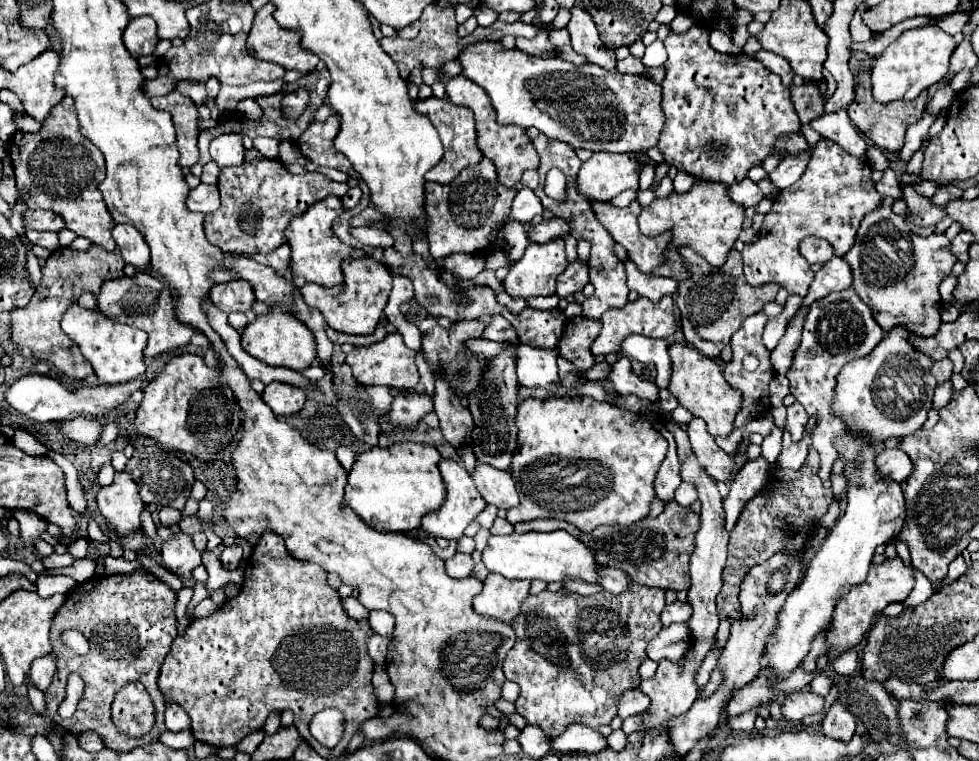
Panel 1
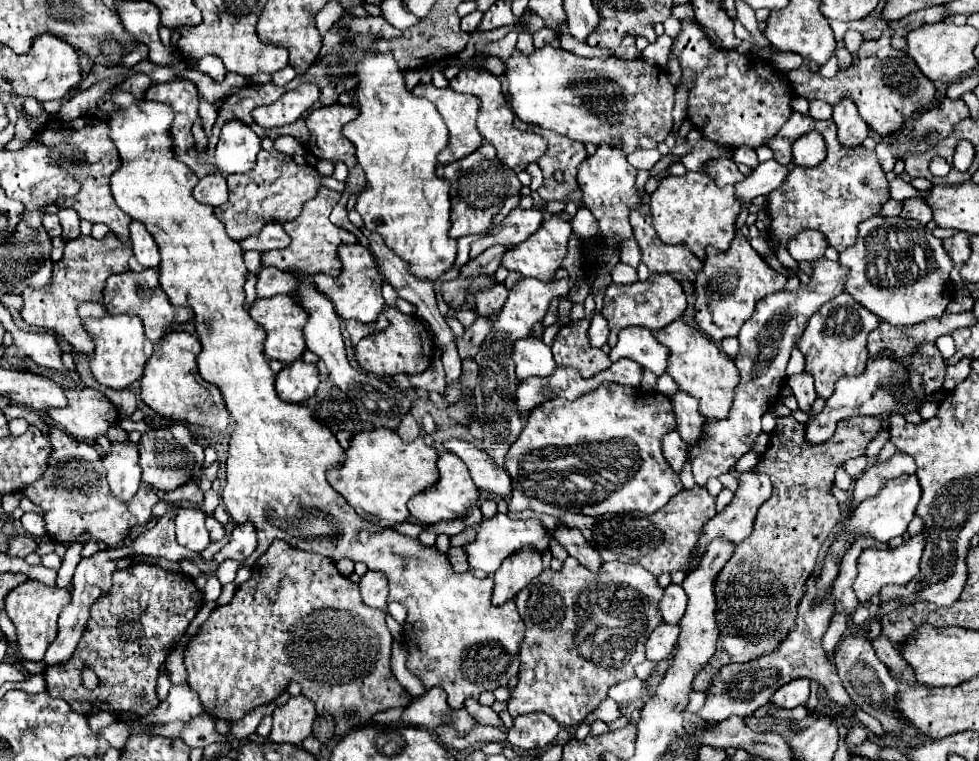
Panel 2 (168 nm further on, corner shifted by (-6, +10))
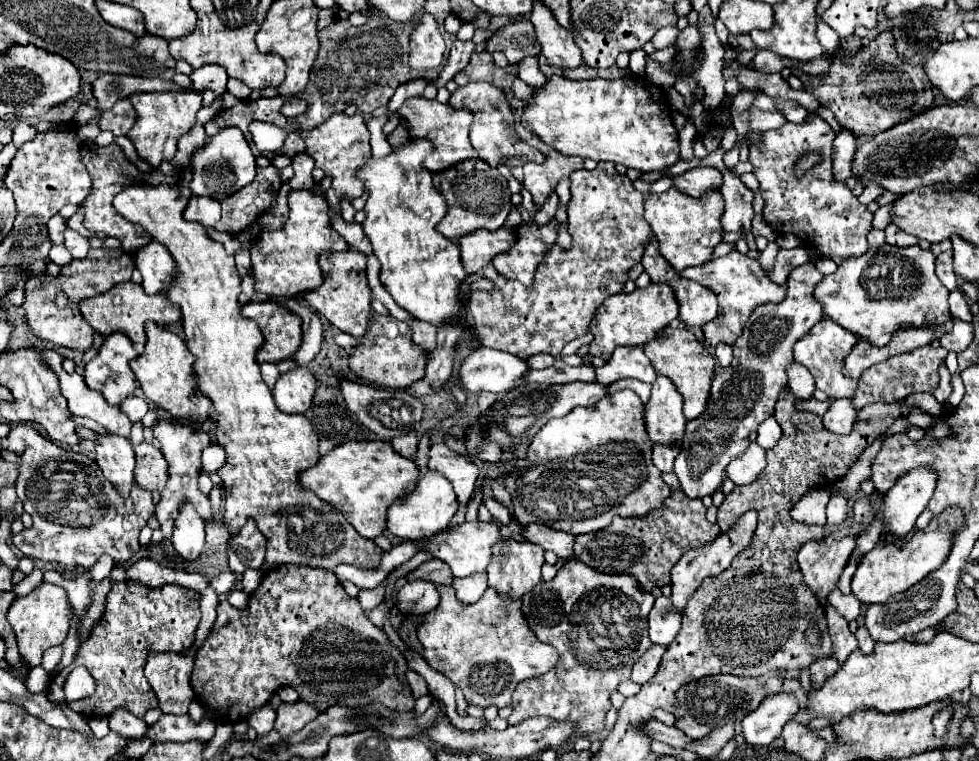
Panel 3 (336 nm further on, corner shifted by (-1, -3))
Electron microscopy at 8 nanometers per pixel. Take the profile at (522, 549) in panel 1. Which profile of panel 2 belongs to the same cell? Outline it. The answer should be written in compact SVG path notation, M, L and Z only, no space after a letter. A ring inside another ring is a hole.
M496 514L494 518L482 520L476 540L468 546L464 546L464 552L468 556L468 564L472 570L484 570L486 574L494 574L498 570L498 566L502 564L504 558L508 558L510 554L514 554L518 548L530 544L536 550L544 552L548 548L548 540L552 538L552 534L540 526L538 520L530 518L530 520L512 520L506 514Z

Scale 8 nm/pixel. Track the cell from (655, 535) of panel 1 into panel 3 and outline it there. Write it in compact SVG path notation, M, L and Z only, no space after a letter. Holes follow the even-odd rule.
M671 493L665 505L651 511L645 519L613 517L611 525L575 537L575 557L601 573L633 575L645 591L665 587L671 583L671 569L689 549L701 547L719 535L719 525L705 519L705 505L701 499L689 499L685 493Z

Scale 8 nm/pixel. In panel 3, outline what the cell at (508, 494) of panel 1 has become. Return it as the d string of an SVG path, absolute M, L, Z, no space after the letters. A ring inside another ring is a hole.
M435 443L429 449L429 469L441 473L453 483L459 503L467 503L471 491L475 489L475 481L479 477L479 469L467 457L451 451L445 443Z

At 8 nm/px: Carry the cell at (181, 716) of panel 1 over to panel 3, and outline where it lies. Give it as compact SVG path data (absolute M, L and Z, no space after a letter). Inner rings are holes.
M113 711L113 715L108 716L108 722L111 731L127 739L139 739L149 729L143 719L135 719L135 715L129 715L129 711Z

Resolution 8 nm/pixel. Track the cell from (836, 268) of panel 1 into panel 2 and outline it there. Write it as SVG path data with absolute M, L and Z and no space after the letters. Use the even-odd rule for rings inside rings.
M818 258L814 262L814 272L810 274L808 284L800 284L794 292L774 292L762 302L758 302L750 320L744 322L738 340L740 352L734 358L736 368L740 370L740 382L734 390L734 402L730 406L730 414L724 420L708 420L702 432L702 438L694 442L688 450L688 458L692 460L692 472L698 486L704 486L708 478L726 474L736 460L746 454L756 436L762 432L760 420L774 406L780 388L786 382L786 364L790 360L790 350L802 336L806 322L814 312L820 310L822 304L830 302L830 298L844 292L844 280L848 270L838 262L828 258Z

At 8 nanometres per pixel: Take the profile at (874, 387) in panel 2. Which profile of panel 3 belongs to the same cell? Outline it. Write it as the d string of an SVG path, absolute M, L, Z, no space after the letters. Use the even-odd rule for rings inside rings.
M837 399L823 415L823 425L833 433L851 433L857 419L857 409L851 399Z

